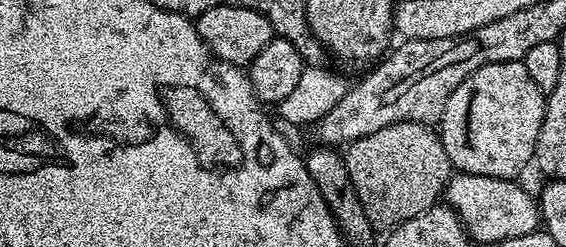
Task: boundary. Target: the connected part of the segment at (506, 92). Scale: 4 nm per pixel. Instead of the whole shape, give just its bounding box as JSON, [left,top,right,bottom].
[439,61,546,177]

